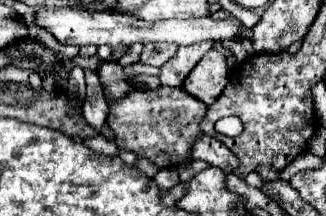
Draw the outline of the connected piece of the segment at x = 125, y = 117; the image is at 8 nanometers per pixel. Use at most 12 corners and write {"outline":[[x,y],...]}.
{"outline":[[183,88],[111,106],[119,148],[159,168],[191,160],[207,106]]}

